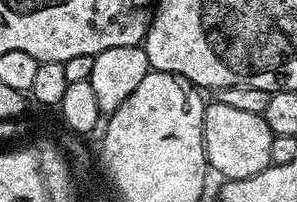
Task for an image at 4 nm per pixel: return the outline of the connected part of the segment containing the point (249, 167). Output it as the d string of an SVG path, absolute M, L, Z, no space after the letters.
M216 100L210 101L203 116L203 140L205 161L222 174L222 179L250 178L271 165L271 140L273 133L267 128L264 116L255 112L243 112L230 108Z

